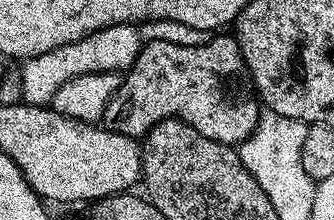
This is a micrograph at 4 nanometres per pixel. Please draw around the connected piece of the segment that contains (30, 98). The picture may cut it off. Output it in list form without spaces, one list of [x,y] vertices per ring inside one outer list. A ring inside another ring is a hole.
[[[136,24],[107,26],[74,44],[59,46],[47,54],[39,54],[24,61],[21,69],[23,78],[23,100],[27,104],[52,105],[55,94],[63,82],[83,74],[96,72],[126,73],[132,68],[135,58],[141,53],[143,41],[140,27]]]

